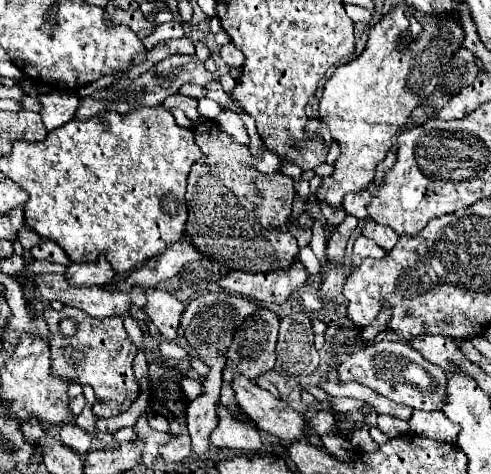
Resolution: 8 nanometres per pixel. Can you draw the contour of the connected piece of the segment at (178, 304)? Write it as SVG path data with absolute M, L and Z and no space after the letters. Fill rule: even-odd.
M146 289L146 299L146 315L166 339L174 339L180 325L180 313L186 309L186 303L160 289Z

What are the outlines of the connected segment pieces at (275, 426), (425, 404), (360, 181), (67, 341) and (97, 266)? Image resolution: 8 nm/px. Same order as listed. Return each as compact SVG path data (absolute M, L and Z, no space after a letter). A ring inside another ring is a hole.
M244 375L232 379L232 389L236 393L236 403L260 429L284 441L304 437L304 415L296 413L288 403L280 401Z
M378 341L376 345L368 345L362 351L350 355L344 363L340 363L338 381L340 383L356 381L392 399L394 403L402 403L422 411L436 411L440 409L440 401L444 399L446 373L442 367L426 361L418 351L414 351L404 341Z
M398 3L372 27L364 53L340 65L324 85L320 119L330 127L330 135L340 141L340 157L334 173L322 179L316 195L320 201L340 207L348 191L362 191L372 183L378 163L392 149L392 137L406 125L412 109L432 95L440 69L456 55L464 37L466 33L456 15L428 15L408 3ZM408 15L420 21L422 33L404 45L402 37L408 31ZM412 57L418 57L418 61Z
M64 307L62 311L44 309L44 319L50 327L50 349L52 349L52 375L64 377L68 381L76 381L80 385L92 385L96 393L94 403L94 415L96 417L114 417L124 413L140 395L140 385L136 381L136 375L132 371L132 361L136 355L136 347L130 341L128 333L124 331L120 317L104 317L96 319L88 313L72 307ZM64 317L70 317L78 331L74 335L64 335L60 329L60 321Z
M100 255L96 263L72 263L68 267L66 279L74 287L102 287L110 285L118 273L106 259L106 255Z

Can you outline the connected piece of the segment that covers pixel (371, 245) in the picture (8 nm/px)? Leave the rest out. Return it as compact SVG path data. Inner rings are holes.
M358 237L356 243L354 243L354 265L360 265L362 259L366 257L374 257L374 259L382 259L386 255L386 249L382 249L380 245L376 245L372 239L366 239L366 237Z

